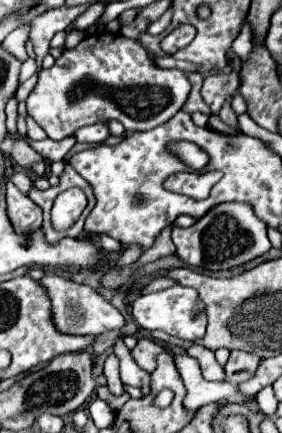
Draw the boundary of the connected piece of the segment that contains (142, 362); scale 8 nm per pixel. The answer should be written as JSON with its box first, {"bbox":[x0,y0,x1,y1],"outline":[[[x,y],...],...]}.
{"bbox":[133,338,165,370],"outline":[[[139,338],[139,342],[137,342],[137,346],[133,348],[133,358],[135,358],[135,362],[143,368],[143,370],[155,370],[155,356],[159,354],[159,352],[163,352],[165,348],[159,344],[159,342],[155,342],[155,340],[149,340],[149,338]]]}

